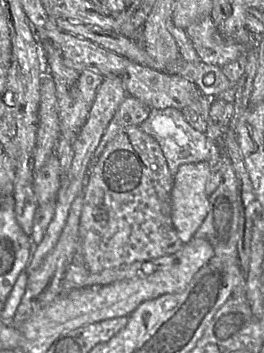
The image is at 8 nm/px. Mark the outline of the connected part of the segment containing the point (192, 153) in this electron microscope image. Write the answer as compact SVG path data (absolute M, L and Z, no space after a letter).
M174 108L152 111L148 119L140 124L159 143L172 174L184 164L207 162L211 155L218 155L216 143L195 130L185 119L182 111Z

